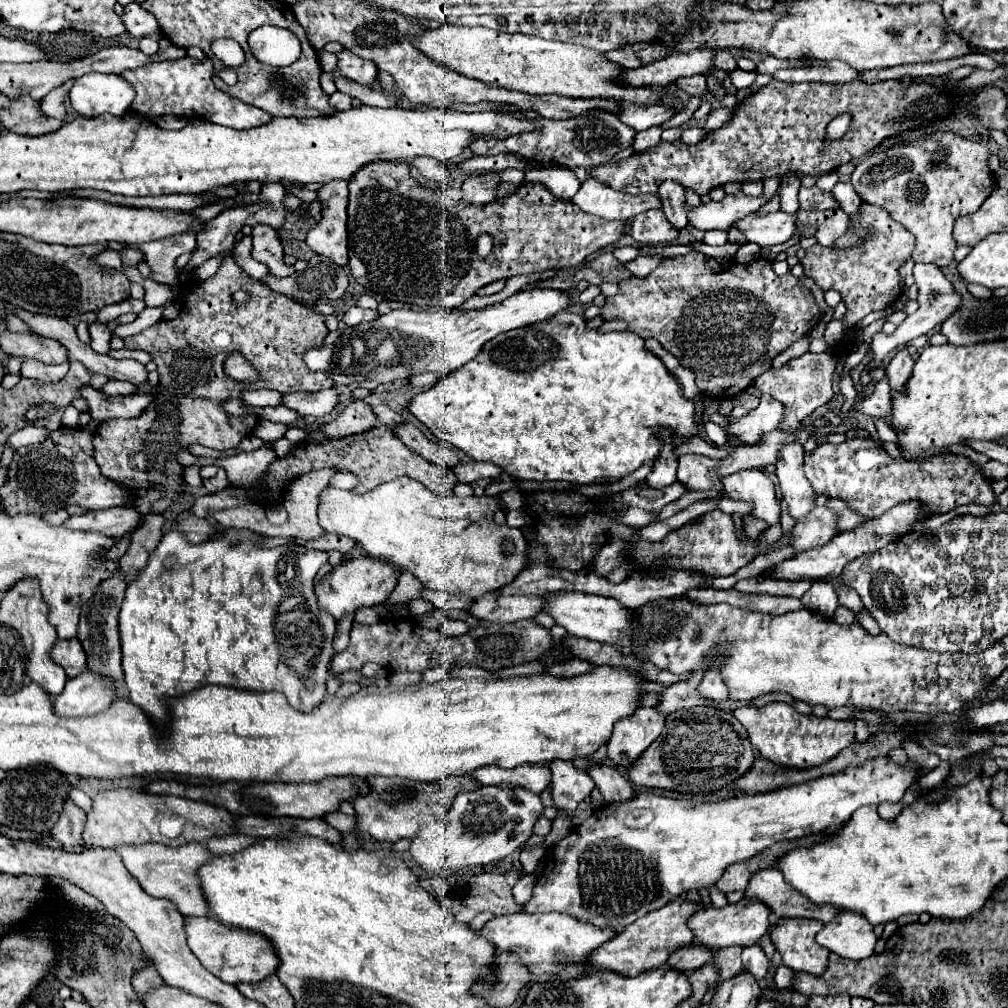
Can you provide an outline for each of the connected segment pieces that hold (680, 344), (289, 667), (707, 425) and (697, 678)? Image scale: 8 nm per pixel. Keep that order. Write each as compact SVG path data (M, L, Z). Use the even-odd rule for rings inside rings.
M689 252L685 256L663 258L661 264L643 280L621 280L619 292L607 298L603 306L603 318L625 320L629 332L635 332L641 338L655 338L681 362L681 366L693 370L701 394L717 400L731 400L761 372L767 372L775 356L805 336L821 320L821 310L813 294L803 288L791 272L777 276L769 260L759 258L747 266L731 262L721 272L713 272L707 266L705 254Z
M243 528L219 530L217 534L213 534L213 538L201 544L193 544L187 540L183 532L171 530L161 538L147 566L139 570L137 576L129 582L125 600L121 606L121 614L119 614L119 634L121 634L121 646L123 646L121 648L123 650L123 676L125 676L125 684L129 690L129 700L133 700L135 704L141 704L141 708L145 708L145 712L149 712L149 716L153 716L155 720L165 720L167 698L181 696L205 684L221 684L221 686L233 686L233 688L243 688L243 690L257 690L257 692L279 690L293 702L293 708L303 710L303 712L309 712L313 706L317 706L325 698L325 680L329 676L329 662L333 656L331 642L333 642L337 622L331 616L321 614L321 610L317 608L317 600L313 596L313 578L317 576L319 568L327 564L329 556L327 552L303 548L295 542L273 546L273 548L265 548L261 546L261 542L263 542L261 534L249 532Z
M708 421L705 422L703 426L705 428L708 438L715 446L720 447L727 442L726 433L718 425Z
M702 668L699 672L693 672L689 680L685 682L677 682L673 686L667 686L663 692L661 692L661 700L659 704L655 706L659 712L663 714L669 714L669 712L675 712L675 710L683 710L683 708L693 708L693 706L705 706L705 704L711 704L707 698L703 698L699 692L697 692L697 684L701 682L705 675L705 669Z

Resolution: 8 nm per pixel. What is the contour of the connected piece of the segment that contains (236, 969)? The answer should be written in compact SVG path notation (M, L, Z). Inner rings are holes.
M209 916L185 918L185 932L187 946L199 958L203 968L227 984L257 982L277 970L277 956L273 952L273 946L267 940L263 940L261 934L239 928L227 928Z

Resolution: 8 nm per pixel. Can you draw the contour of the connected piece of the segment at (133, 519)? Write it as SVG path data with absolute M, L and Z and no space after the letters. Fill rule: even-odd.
M117 506L105 512L85 512L79 516L69 516L63 526L69 530L101 532L103 536L123 536L139 524L139 514L131 506Z

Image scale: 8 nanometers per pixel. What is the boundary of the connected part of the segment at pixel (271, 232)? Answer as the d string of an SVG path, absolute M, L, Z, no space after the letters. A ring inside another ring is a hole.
M253 226L253 250L251 256L269 266L271 274L277 278L287 278L295 272L295 268L283 264L283 246L279 242L277 230L271 226Z

